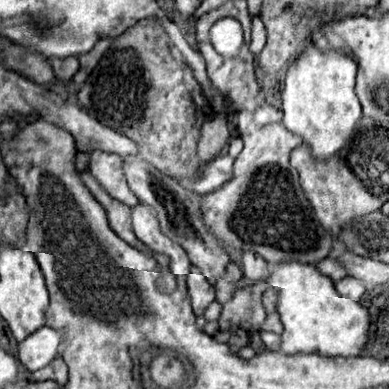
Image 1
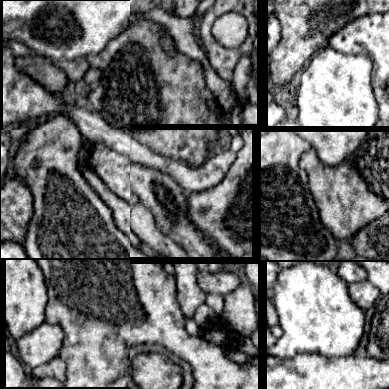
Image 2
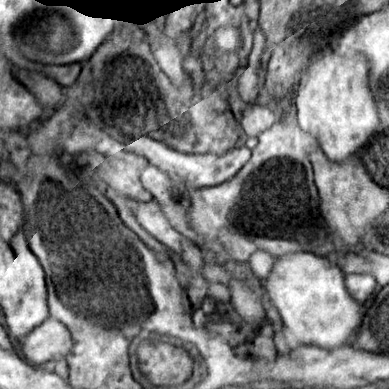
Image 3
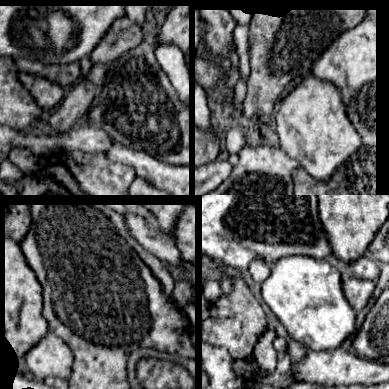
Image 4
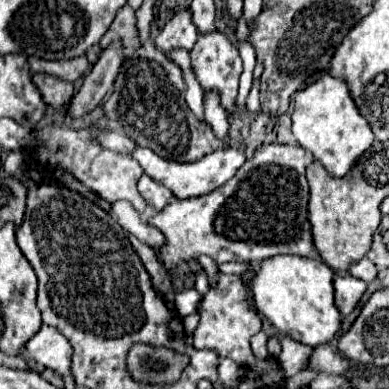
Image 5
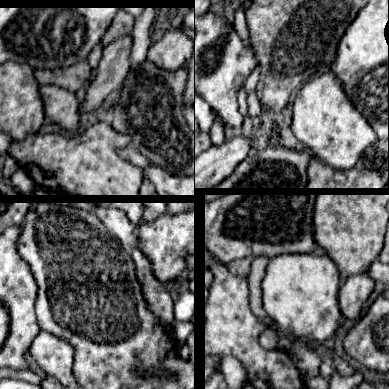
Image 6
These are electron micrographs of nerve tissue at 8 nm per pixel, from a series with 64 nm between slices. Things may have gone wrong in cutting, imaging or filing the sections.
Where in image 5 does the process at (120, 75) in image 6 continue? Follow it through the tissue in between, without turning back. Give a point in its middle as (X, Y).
(97, 85)

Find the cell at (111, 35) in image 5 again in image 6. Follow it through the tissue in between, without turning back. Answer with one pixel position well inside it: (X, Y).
(123, 24)

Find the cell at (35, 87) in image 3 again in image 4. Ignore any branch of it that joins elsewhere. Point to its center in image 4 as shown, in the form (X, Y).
(48, 96)

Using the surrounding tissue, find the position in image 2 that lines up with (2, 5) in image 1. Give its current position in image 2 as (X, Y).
(12, 7)

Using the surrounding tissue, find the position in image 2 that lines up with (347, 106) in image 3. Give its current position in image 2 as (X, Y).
(349, 108)

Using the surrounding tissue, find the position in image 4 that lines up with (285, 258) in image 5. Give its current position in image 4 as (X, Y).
(292, 257)

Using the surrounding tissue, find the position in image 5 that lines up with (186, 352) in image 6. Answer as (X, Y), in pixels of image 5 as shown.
(187, 344)

